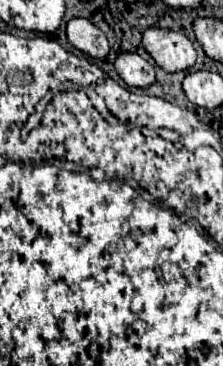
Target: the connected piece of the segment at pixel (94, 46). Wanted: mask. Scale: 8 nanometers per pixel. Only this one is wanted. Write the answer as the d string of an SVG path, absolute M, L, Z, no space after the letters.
M73 18L67 24L67 38L77 50L85 52L91 58L105 60L109 54L109 42L105 34L91 20Z

